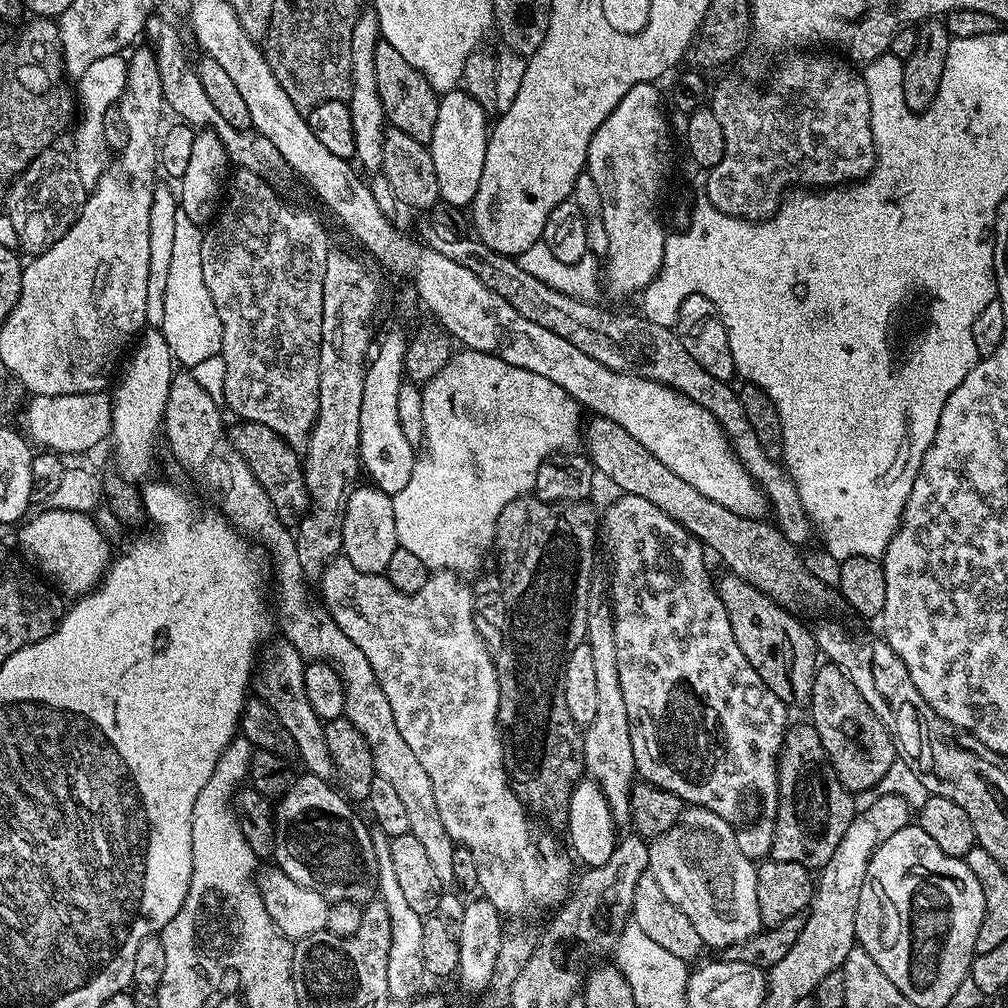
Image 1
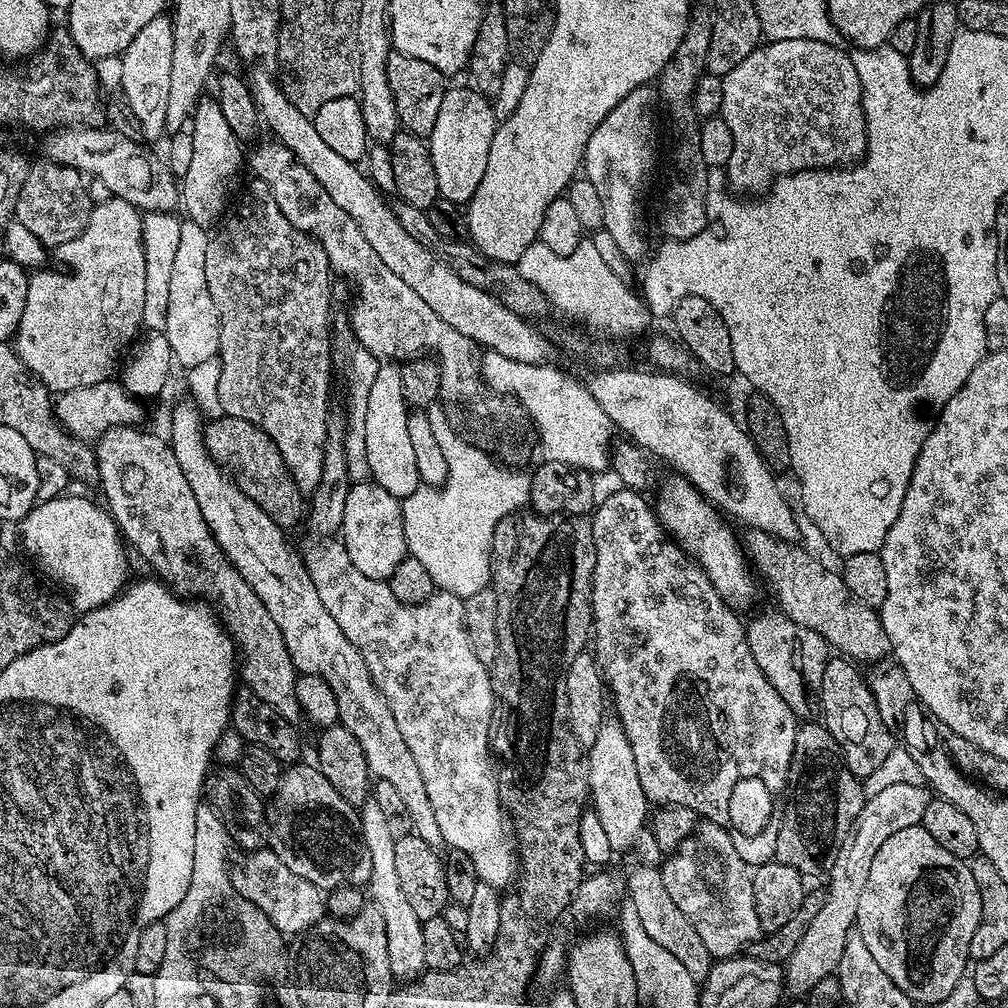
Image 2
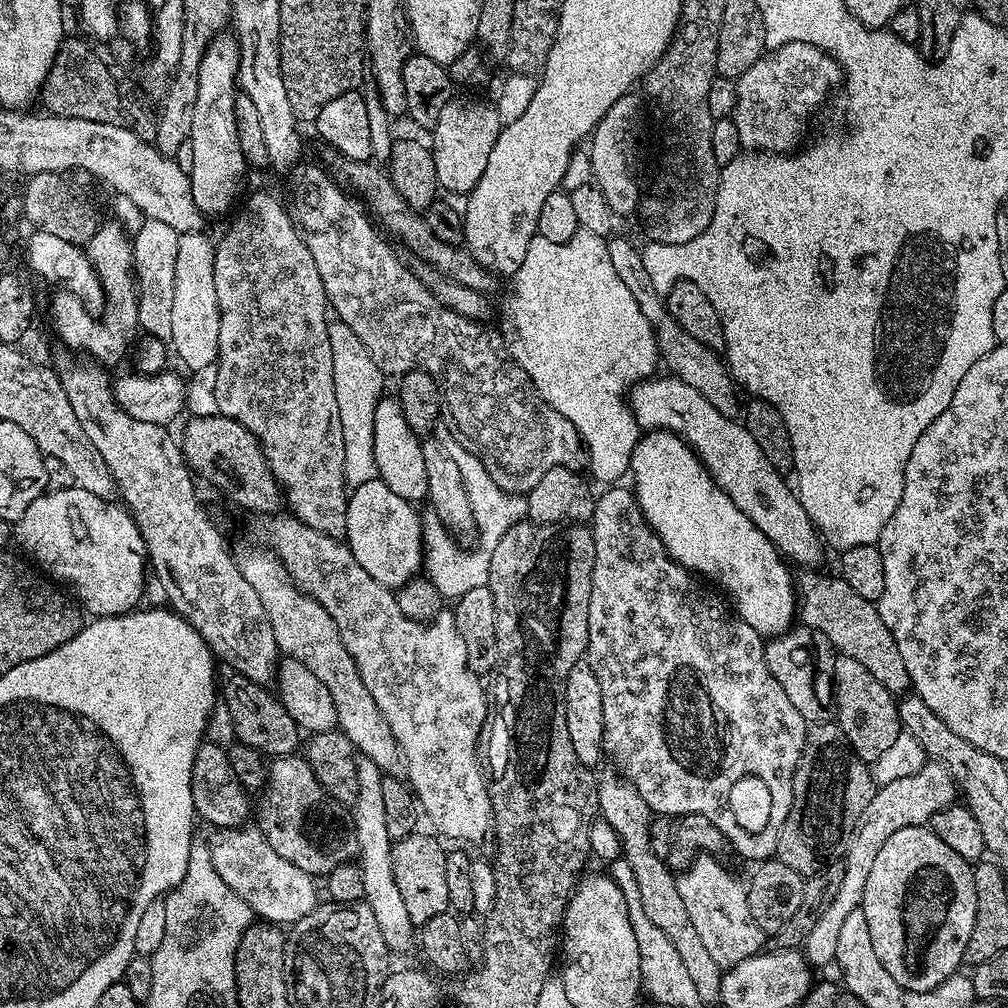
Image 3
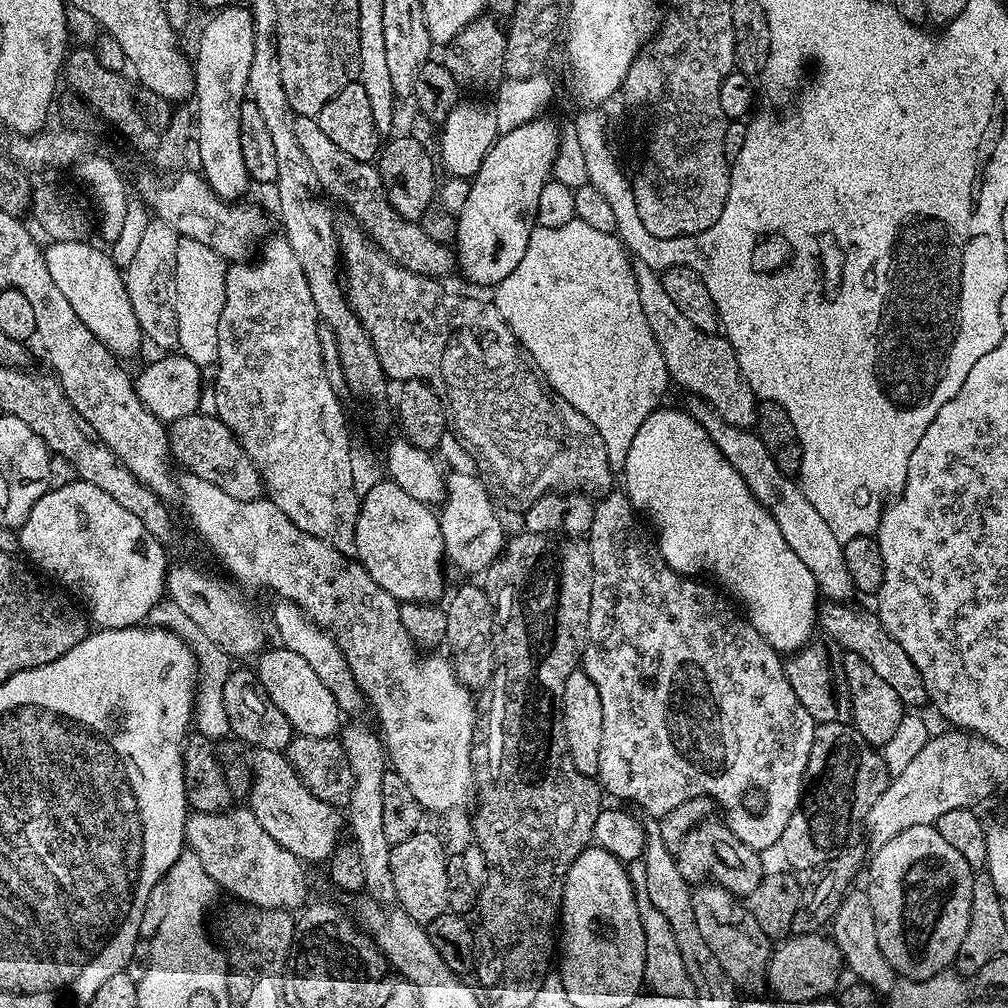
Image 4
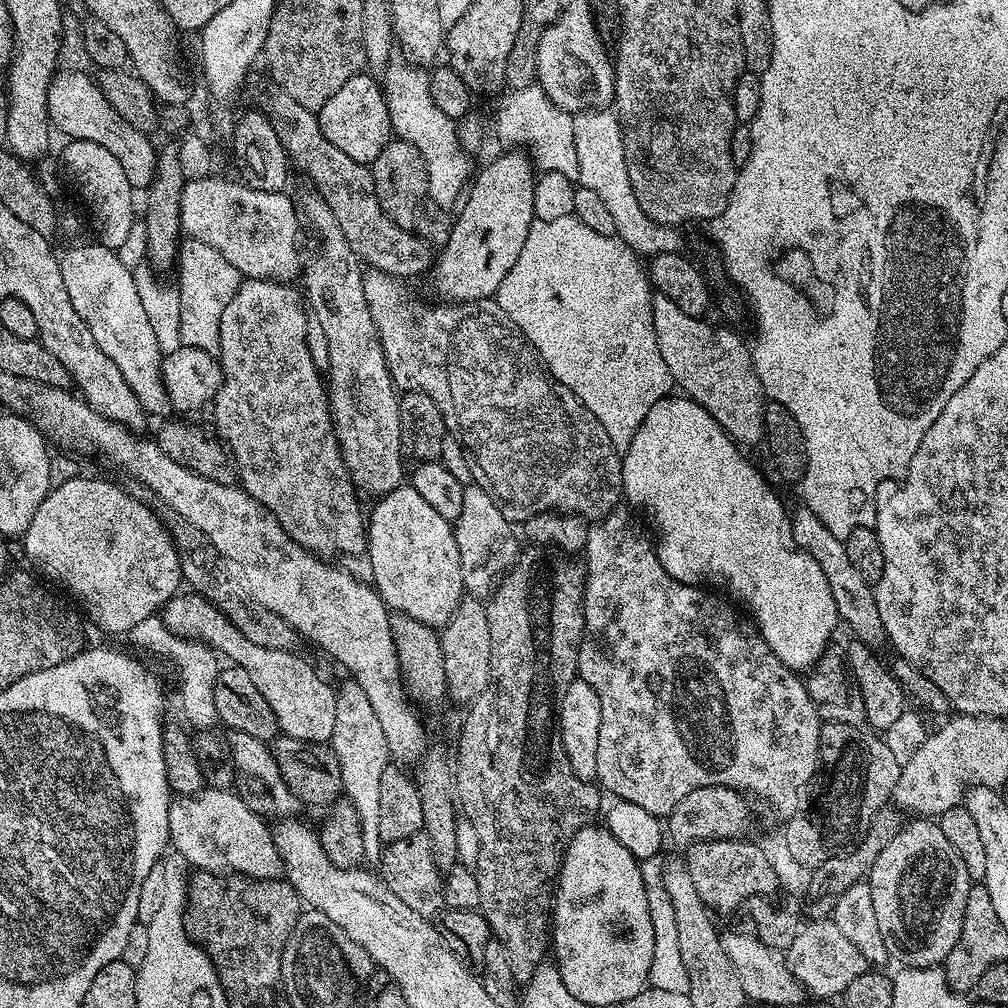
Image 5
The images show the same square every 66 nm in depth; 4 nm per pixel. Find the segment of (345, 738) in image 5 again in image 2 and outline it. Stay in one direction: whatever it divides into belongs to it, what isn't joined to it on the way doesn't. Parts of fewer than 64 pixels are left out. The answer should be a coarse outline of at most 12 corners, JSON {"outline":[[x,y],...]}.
{"outline":[[376,800],[359,811],[366,890],[386,925],[393,979],[425,971],[423,923],[395,869],[396,840]]}

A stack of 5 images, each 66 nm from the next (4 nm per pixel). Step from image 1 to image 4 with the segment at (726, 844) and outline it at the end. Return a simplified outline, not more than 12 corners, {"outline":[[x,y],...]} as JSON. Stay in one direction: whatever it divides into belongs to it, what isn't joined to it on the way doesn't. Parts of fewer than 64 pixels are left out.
{"outline":[[693,891],[706,946],[733,985],[766,984],[773,941],[732,893]]}

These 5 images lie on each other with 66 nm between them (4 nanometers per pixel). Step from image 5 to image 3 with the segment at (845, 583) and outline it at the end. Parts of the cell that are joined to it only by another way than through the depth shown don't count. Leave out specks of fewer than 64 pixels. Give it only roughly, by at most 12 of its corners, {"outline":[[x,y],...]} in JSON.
{"outline":[[686,382],[630,393],[644,430],[676,433],[789,561],[825,545],[739,419]]}

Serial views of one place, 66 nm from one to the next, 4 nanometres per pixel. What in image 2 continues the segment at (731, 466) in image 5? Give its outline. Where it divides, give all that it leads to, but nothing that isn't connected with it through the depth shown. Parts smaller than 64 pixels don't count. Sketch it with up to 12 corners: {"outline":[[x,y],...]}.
{"outline":[[679,474],[654,499],[664,531],[730,608],[757,577],[721,513]]}

